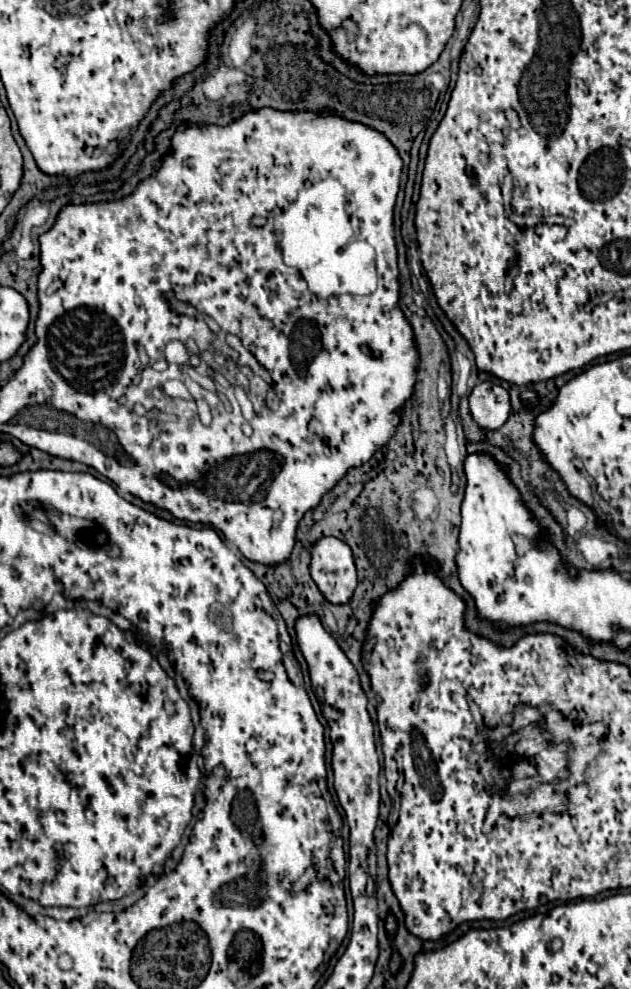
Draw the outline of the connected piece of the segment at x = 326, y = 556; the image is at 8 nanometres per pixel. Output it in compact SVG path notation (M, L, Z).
M321 538L311 550L311 578L331 604L345 604L357 584L351 548L337 538Z

